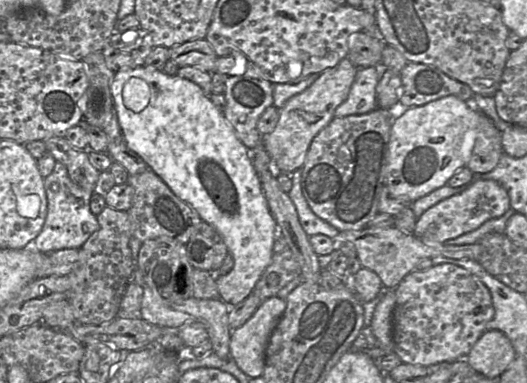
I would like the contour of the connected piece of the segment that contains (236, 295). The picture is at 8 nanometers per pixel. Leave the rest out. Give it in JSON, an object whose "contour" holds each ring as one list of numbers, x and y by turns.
{"contour":[[144,66,133,69,122,69,115,72,111,83,111,94,113,98,114,110,117,115,118,123,122,130,124,139,129,149,138,154,149,169,154,171,178,196,182,201,189,204,200,216,202,221,206,221,216,229,216,232,223,238,229,253,233,256,234,266,228,274,217,275,216,283,219,297,229,306,239,304,244,301,253,291,265,269,273,259,273,245,275,240,281,236,281,229,278,227,264,195,260,176,256,172,251,158,249,149,240,141,230,123,225,118,223,111,219,110,210,100,203,90,192,81,179,77,177,75,167,75,162,70,148,69]]}

